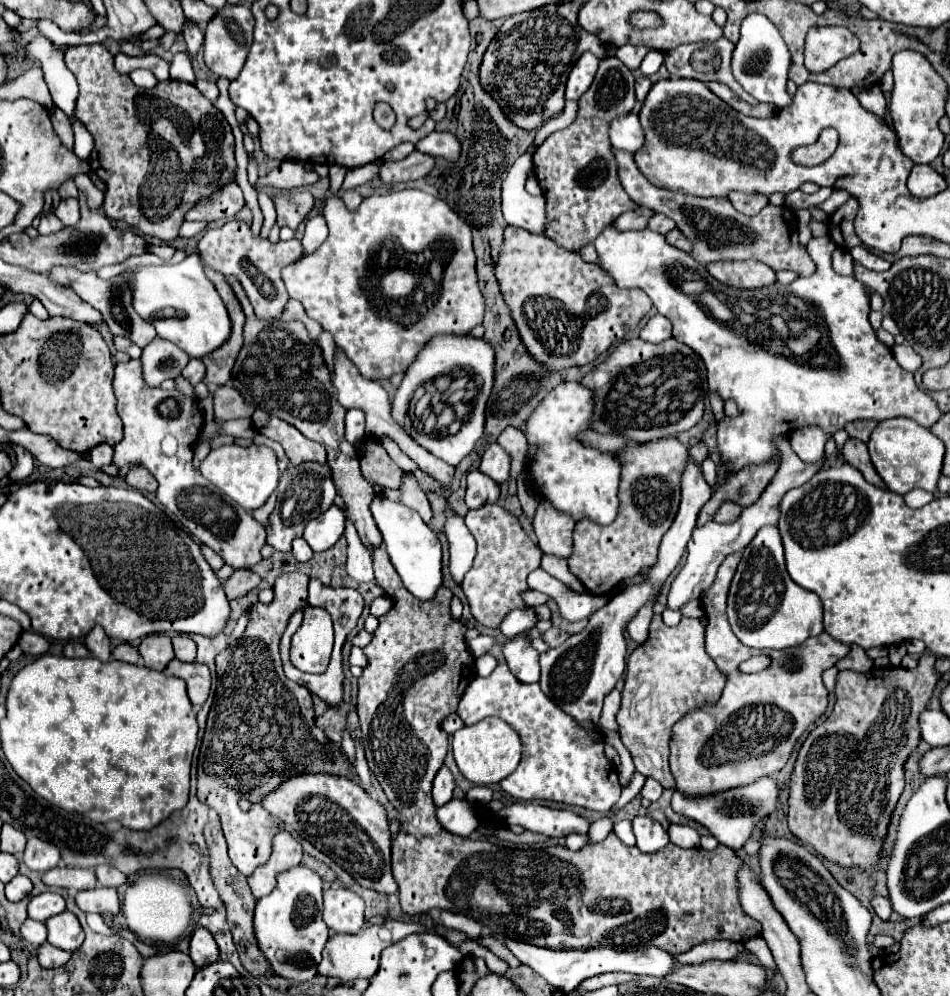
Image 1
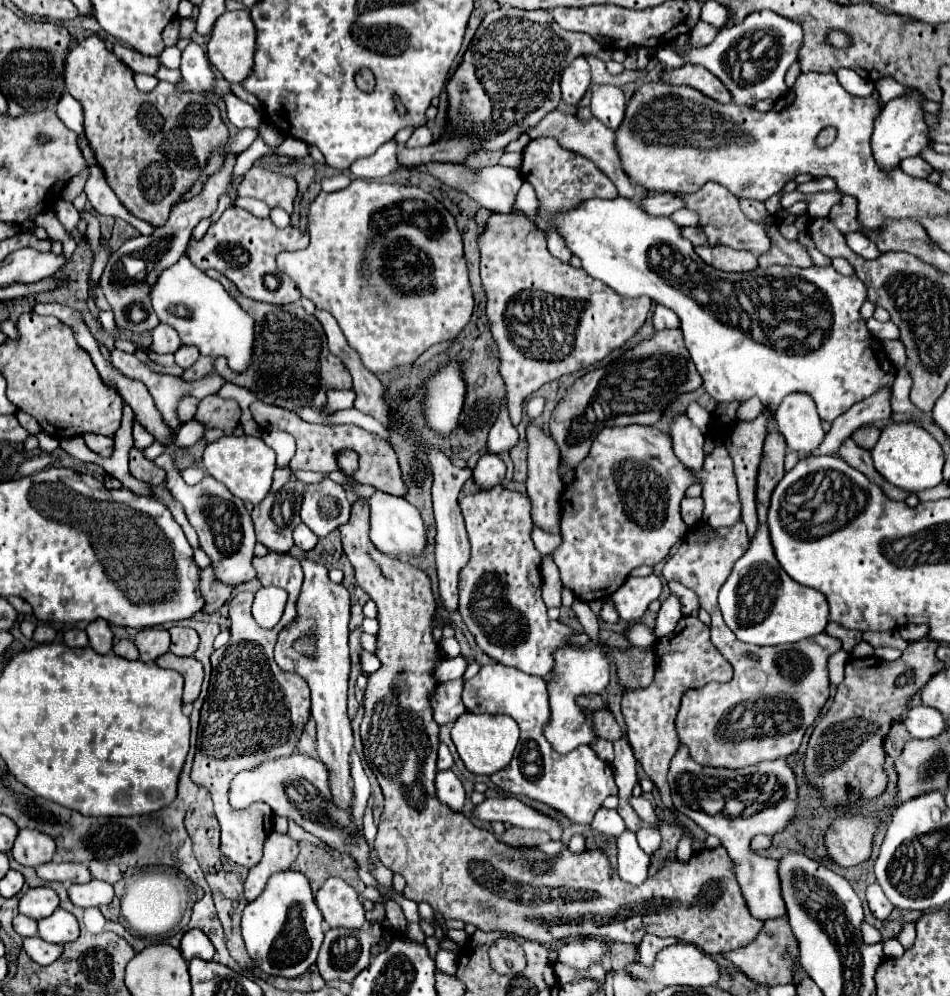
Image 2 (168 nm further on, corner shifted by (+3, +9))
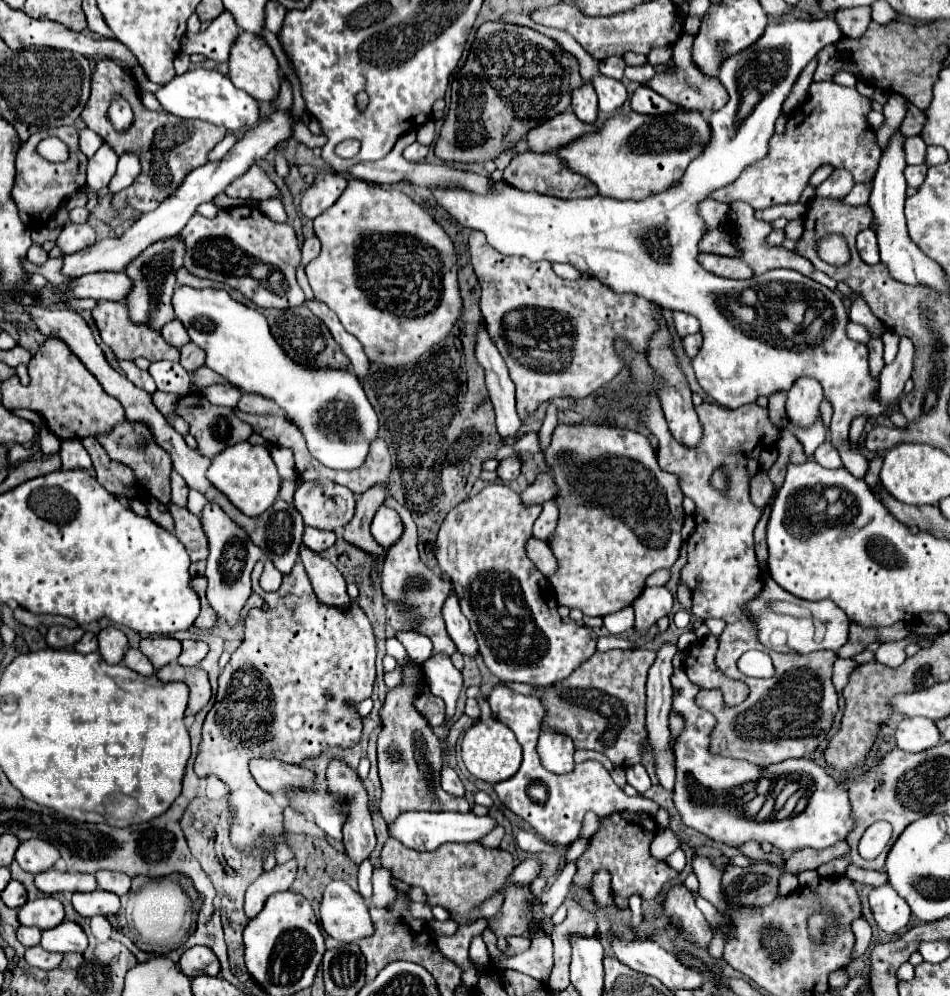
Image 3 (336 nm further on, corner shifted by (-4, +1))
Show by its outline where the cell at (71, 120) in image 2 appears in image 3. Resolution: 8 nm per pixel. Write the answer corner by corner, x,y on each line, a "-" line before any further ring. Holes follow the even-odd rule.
89,128
79,130
79,148
81,148
81,152
83,152
85,156
91,158
91,156
97,152
97,148
99,148
101,144
103,144
101,136
95,134
93,130
89,130

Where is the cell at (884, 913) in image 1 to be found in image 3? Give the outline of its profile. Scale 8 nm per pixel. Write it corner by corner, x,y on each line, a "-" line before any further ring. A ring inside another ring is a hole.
889,884
873,888
869,894
869,904
877,926
887,934
897,934
909,922
909,906

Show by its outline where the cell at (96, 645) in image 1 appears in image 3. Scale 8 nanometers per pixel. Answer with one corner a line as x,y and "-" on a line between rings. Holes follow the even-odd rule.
107,626
97,634
97,638
99,638
99,652
103,660
109,664
119,664
127,648
125,634
113,626

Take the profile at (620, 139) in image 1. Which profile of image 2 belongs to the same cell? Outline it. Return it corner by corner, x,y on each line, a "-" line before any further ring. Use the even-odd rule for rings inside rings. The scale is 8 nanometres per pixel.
592,84
592,102
590,112
594,118
616,130
624,120
624,92
618,86
610,84

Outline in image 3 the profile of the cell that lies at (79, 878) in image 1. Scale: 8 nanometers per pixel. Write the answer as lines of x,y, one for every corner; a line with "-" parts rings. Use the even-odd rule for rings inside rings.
45,870
37,874
35,886
45,894
97,890
97,882
93,874
69,874
69,872
57,872
57,870

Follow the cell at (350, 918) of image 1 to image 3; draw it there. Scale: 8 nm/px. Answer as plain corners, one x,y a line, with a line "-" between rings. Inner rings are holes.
331,882
321,900
321,926
337,942
357,942
373,934
365,900
347,882

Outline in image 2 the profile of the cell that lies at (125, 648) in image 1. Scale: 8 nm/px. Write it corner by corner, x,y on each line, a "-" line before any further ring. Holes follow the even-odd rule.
118,640
114,644
114,652
126,660
138,660
138,648
132,640

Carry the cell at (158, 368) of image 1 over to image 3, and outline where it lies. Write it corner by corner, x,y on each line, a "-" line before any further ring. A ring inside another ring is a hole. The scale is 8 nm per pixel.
171,320
167,322
163,328
161,328
161,336
167,344
175,346
175,348
181,348
189,342
189,336
187,336
187,330
181,326
181,322
177,320

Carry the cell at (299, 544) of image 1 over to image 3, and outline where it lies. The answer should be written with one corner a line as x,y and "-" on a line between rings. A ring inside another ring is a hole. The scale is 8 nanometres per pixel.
305,528
305,534
303,534
303,544
313,550
313,552
323,552
327,550
329,546
333,546
335,542
335,532
321,532
317,528

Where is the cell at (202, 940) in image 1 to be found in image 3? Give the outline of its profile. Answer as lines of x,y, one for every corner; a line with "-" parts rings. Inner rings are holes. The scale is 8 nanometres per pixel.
193,946
189,950
183,952
181,960
179,960
181,970
187,976
197,976
197,974
209,974
209,976
217,976
219,974
219,960
213,954
213,950
205,948
205,946

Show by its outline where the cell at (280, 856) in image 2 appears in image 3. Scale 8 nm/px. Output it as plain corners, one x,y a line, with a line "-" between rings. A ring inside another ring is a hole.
291,858
285,864
277,864
273,870
263,872
249,888
245,894
245,914
249,918
255,918
261,910
265,900
275,894
275,892
283,892
289,890
293,880
297,874
297,860

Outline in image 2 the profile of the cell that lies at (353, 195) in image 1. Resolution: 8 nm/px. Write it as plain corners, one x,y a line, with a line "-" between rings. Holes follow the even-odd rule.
334,174
334,176
328,176
328,178
322,178
320,180
320,186
324,192
336,192
336,190
342,190
350,184
350,176
348,174

